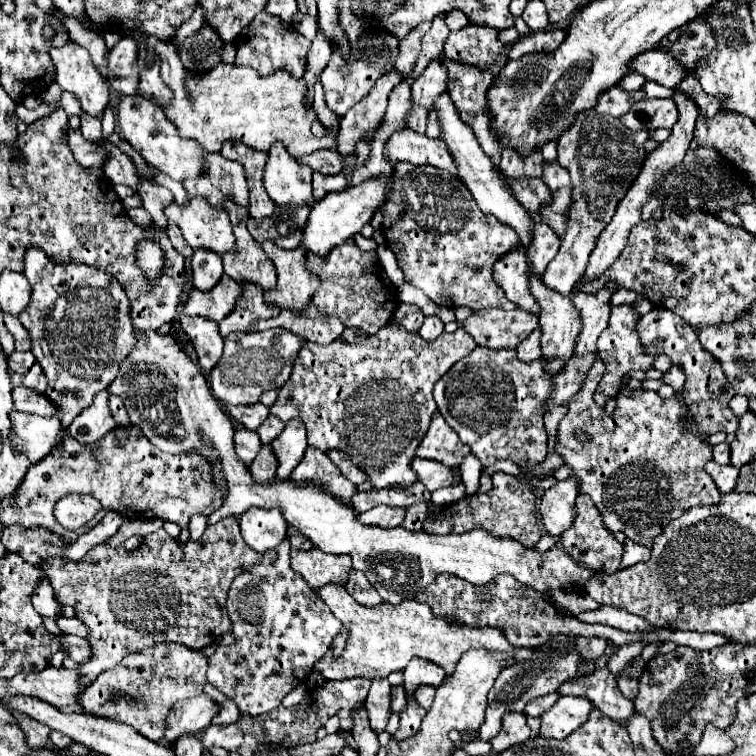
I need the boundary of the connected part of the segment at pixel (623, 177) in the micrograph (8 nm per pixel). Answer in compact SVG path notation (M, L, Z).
M595 109L583 111L575 127L563 135L557 143L559 165L571 175L571 195L573 203L567 209L567 229L561 237L561 249L557 257L549 263L543 273L543 281L549 289L571 295L575 283L583 277L591 251L595 249L597 237L611 221L617 203L623 199L631 183L637 179L643 161L647 157L645 143L649 141L649 131L631 131L619 119L609 115L599 115Z

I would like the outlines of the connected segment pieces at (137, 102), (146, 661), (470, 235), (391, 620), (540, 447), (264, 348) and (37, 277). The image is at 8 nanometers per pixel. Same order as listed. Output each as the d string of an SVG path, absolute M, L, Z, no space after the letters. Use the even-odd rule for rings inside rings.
M123 95L117 105L117 119L119 119L119 129L123 137L131 143L135 151L139 151L147 163L153 167L159 167L165 175L173 177L175 181L183 181L189 177L203 175L205 167L205 153L203 147L199 147L191 139L183 139L177 133L177 127L165 117L161 107L153 105L149 99L141 95Z
M159 645L159 647L147 647L135 655L127 655L117 667L103 671L103 675L99 675L95 679L95 683L91 683L83 697L87 697L87 709L109 717L113 721L121 721L131 725L133 729L137 729L139 733L143 733L147 739L151 741L161 741L163 731L165 731L165 717L167 711L171 711L171 707L179 701L179 699L189 699L197 693L203 693L203 687L207 683L205 679L205 671L207 671L207 659L203 657L203 653L199 651L191 651L183 645ZM117 693L125 693L129 697L141 697L147 701L147 707L143 711L135 711L129 703L113 703L113 695Z
M397 163L391 187L389 199L381 209L381 231L407 283L419 287L433 303L449 309L461 305L469 309L517 309L491 277L491 269L499 255L507 253L511 247L519 247L515 231L479 211L467 187L451 177L449 171Z
M325 585L315 591L323 603L329 605L333 615L343 623L343 627L349 631L345 647L341 655L333 655L329 649L323 659L319 659L311 673L321 675L325 679L351 679L351 677L367 677L367 679L379 679L387 677L391 671L403 671L407 663L413 657L421 657L427 661L437 663L445 669L447 675L451 675L453 667L457 665L459 657L467 649L489 649L489 651L509 651L515 655L515 659L507 665L519 663L533 655L533 649L517 649L511 643L507 643L505 635L499 629L493 627L467 627L463 623L451 623L447 617L435 617L431 607L425 603L417 603L415 599L401 601L399 605L391 603L379 603L377 607L365 607L359 605L343 585Z
M477 347L465 359L459 359L437 383L435 383L435 403L447 423L457 431L459 439L471 447L471 453L481 461L483 467L491 467L501 459L511 459L513 463L525 467L537 465L547 455L547 433L543 425L543 407L553 395L553 373L543 371L543 359L523 363L517 359L515 349L489 349Z
M281 327L261 333L231 333L223 341L225 341L223 355L217 361L217 365L209 371L211 391L223 405L253 405L261 399L261 393L265 393L267 389L285 385L291 375L297 353L305 345L305 339ZM261 355L283 355L283 357L261 357Z
M29 247L25 253L25 277L31 285L31 301L19 313L19 321L29 331L33 349L31 353L39 359L39 365L47 377L47 399L55 405L61 427L67 429L71 421L93 403L95 393L103 391L107 383L117 375L117 367L123 357L135 347L135 327L131 321L129 299L115 277L109 277L105 271L99 271L89 265L65 265L51 261L39 247Z

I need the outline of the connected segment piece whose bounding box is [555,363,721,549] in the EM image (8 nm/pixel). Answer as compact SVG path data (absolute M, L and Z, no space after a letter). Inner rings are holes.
M595 363L589 369L577 395L569 401L569 413L559 423L555 451L565 457L565 463L573 467L573 475L581 479L579 491L593 499L595 507L603 517L605 527L613 533L623 531L627 539L651 549L653 539L669 525L669 521L681 517L683 511L695 505L715 505L721 501L719 489L711 481L711 475L707 475L705 471L705 463L713 459L713 445L709 443L709 435L691 433L681 425L685 415L681 393L675 393L669 399L661 399L655 391L621 389L617 397L617 407L609 415L593 401L601 371L601 363ZM575 431L585 431L587 435L591 435L591 441L579 443L575 439Z

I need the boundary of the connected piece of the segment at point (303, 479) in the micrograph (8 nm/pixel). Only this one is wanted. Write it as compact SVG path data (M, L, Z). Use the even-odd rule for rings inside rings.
M315 447L305 449L305 455L301 463L293 469L291 479L295 483L319 485L343 501L349 501L357 493L357 485L345 479L341 471L335 467L335 463L329 459L329 455Z

